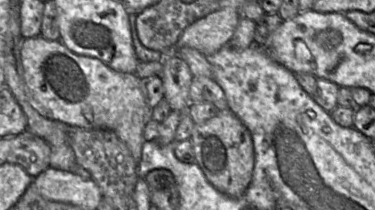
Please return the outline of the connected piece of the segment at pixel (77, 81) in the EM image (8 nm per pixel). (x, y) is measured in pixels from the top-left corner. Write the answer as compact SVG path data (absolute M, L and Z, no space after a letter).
M42 36L23 39L20 54L26 86L43 115L70 126L111 130L127 145L133 158L139 163L145 142L143 131L151 119L152 111L147 103L145 81L135 73L115 71L97 58L75 54L60 40L47 40Z

